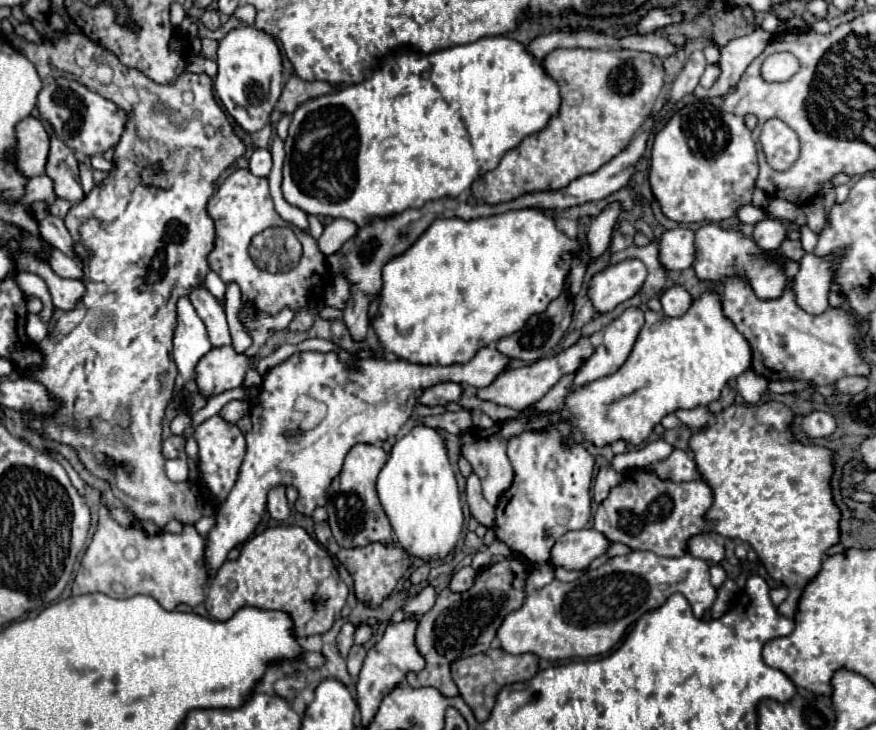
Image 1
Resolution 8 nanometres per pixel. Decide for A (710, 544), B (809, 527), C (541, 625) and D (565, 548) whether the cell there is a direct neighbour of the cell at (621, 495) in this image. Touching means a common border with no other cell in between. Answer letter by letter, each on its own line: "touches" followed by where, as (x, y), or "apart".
A: touches (692, 537)
B: touches (712, 501)
C: touches (659, 554)
D: touches (602, 534)

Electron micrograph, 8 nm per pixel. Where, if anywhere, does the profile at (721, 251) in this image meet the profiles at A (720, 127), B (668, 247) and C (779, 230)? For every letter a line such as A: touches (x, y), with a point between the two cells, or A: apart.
A: touches (706, 223)
B: touches (694, 247)
C: touches (758, 245)

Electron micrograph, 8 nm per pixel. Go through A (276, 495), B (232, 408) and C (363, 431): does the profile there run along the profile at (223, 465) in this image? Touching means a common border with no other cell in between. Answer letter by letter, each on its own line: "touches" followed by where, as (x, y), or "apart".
A: apart
B: touches (226, 420)
C: touches (238, 471)

